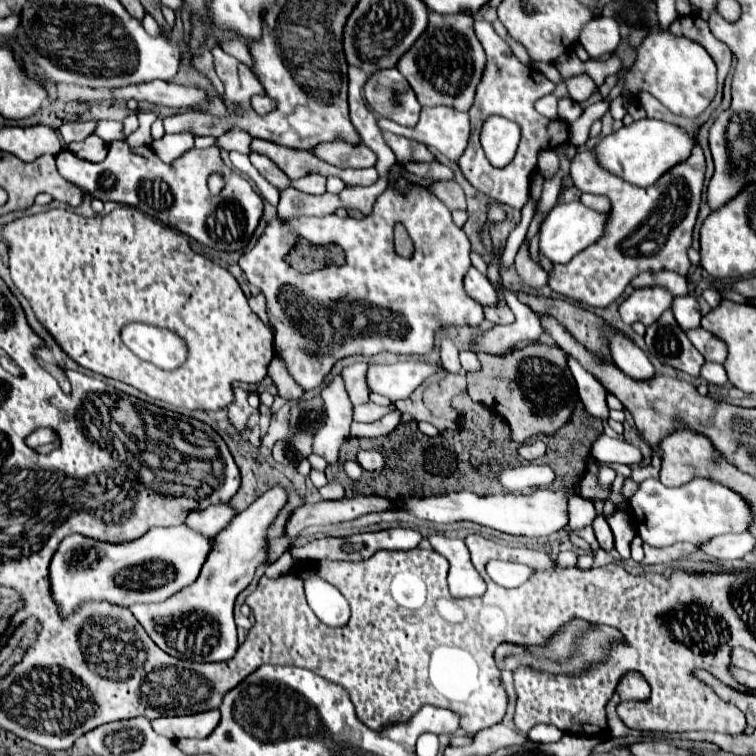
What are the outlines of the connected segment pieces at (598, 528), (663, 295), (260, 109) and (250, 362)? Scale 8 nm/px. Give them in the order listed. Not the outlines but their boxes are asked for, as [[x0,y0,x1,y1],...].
[[593,516,613,550],[619,288,671,326],[251,96,275,114],[1,206,273,429]]

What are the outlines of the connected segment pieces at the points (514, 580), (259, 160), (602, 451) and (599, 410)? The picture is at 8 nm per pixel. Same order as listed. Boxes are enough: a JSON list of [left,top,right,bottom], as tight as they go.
[[487,560,533,588],[249,154,291,192],[591,434,641,464],[567,358,609,418]]

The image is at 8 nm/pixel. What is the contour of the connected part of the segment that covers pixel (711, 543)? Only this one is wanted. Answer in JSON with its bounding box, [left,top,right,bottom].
[699,532,753,560]

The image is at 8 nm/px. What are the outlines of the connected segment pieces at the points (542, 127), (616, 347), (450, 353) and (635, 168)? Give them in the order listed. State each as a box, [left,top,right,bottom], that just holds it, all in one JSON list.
[[459,20,567,208],[609,336,655,380],[441,340,461,374],[593,118,693,186]]

